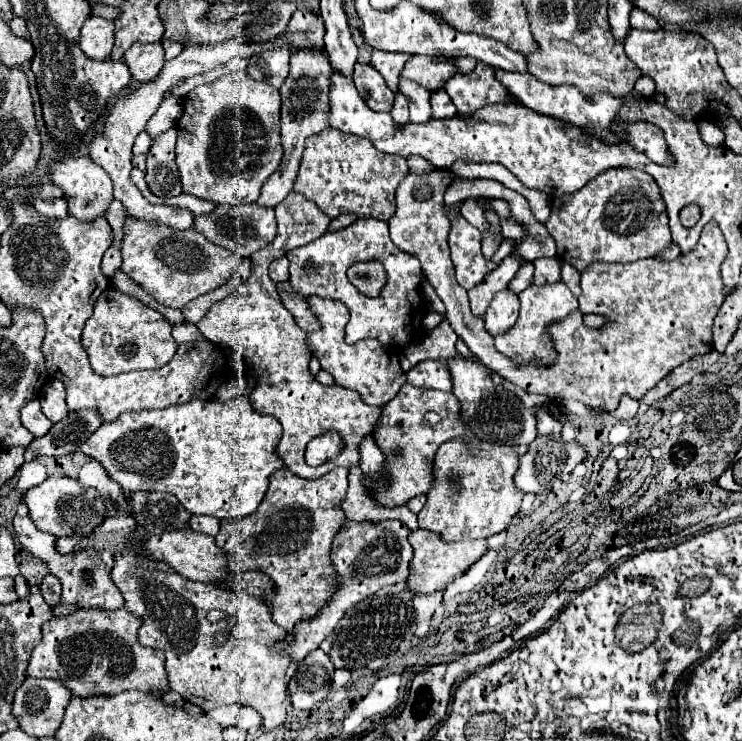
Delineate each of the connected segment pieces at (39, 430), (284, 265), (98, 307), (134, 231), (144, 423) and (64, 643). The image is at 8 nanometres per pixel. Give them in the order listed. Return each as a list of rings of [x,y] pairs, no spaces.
[[[35,398],[35,400],[29,400],[29,402],[21,408],[21,424],[23,424],[35,438],[41,438],[41,436],[47,434],[47,430],[53,426],[53,422],[43,416],[37,398]]]
[[[275,260],[269,268],[269,276],[273,282],[287,282],[289,280],[289,262],[287,260]]]
[[[109,286],[95,302],[93,316],[83,328],[83,348],[89,354],[91,368],[103,376],[117,376],[131,370],[157,370],[165,366],[177,350],[169,328],[169,322],[157,310]]]
[[[127,216],[123,232],[121,270],[139,282],[159,304],[171,308],[183,308],[189,300],[223,286],[237,270],[241,260],[237,254],[227,252],[227,248],[207,242],[193,228],[175,232],[169,230],[169,226],[155,226]]]
[[[247,396],[233,398],[229,402],[203,402],[193,400],[181,406],[171,406],[163,410],[143,410],[121,414],[115,422],[103,424],[93,432],[81,450],[103,464],[109,478],[113,478],[127,492],[169,492],[191,514],[209,514],[215,518],[245,518],[257,510],[261,504],[269,476],[283,466],[277,456],[275,446],[281,438],[281,424],[273,416],[259,414],[253,410]]]
[[[77,610],[71,616],[55,616],[49,622],[43,624],[43,640],[33,648],[27,676],[33,678],[49,678],[49,670],[55,672],[55,678],[69,688],[73,696],[89,698],[89,696],[115,696],[125,690],[139,690],[155,700],[161,700],[165,692],[169,692],[167,684],[167,672],[165,672],[165,654],[161,650],[145,648],[137,640],[137,628],[141,624],[141,618],[131,616],[127,610],[113,610],[113,612],[101,612],[101,610]]]

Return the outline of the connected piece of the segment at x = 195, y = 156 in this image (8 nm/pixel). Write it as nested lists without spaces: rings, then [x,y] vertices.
[[[231,72],[211,84],[193,88],[183,98],[183,116],[177,130],[177,166],[181,184],[187,194],[211,200],[217,204],[249,204],[259,198],[263,182],[281,162],[281,136],[279,136],[279,90],[249,78],[245,72]]]

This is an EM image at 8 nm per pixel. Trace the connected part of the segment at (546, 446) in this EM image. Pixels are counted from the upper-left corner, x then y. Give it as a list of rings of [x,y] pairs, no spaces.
[[[537,436],[535,442],[531,444],[531,452],[519,458],[519,468],[515,472],[515,486],[521,492],[539,494],[543,490],[549,490],[555,478],[563,478],[565,474],[569,474],[581,460],[585,460],[585,448],[581,444],[555,440],[553,436]]]

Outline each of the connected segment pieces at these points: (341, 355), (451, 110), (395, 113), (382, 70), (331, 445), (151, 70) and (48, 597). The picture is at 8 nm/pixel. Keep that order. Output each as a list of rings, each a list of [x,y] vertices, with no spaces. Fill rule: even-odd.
[[[309,296],[305,300],[311,312],[315,312],[315,318],[321,322],[319,332],[307,334],[309,350],[313,358],[321,362],[321,368],[335,378],[335,384],[359,392],[363,402],[371,406],[383,406],[393,400],[405,382],[405,372],[401,370],[400,353],[396,346],[382,344],[379,340],[359,340],[357,344],[347,344],[343,340],[345,324],[349,320],[349,310],[345,304],[337,300],[323,300],[319,296]]]
[[[445,90],[431,94],[431,108],[433,108],[433,118],[451,118],[457,114],[455,104],[451,104],[451,98],[447,96]]]
[[[397,92],[393,108],[391,108],[391,116],[393,116],[393,120],[397,124],[407,124],[409,122],[409,118],[407,118],[407,104],[409,104],[407,96],[403,96],[401,92]]]
[[[373,50],[373,58],[371,58],[371,66],[375,70],[379,70],[379,74],[385,78],[387,86],[397,92],[397,78],[403,70],[403,64],[409,60],[407,54],[399,54],[399,52],[383,52],[383,50]]]
[[[327,432],[327,436],[319,436],[311,440],[305,451],[305,460],[310,466],[319,466],[321,462],[333,458],[341,448],[341,438],[337,432]]]
[[[161,42],[155,44],[133,44],[125,56],[123,62],[129,66],[131,78],[145,84],[151,82],[163,68],[163,46]]]
[[[47,574],[39,586],[41,590],[41,596],[45,598],[45,602],[49,606],[55,606],[57,600],[59,600],[59,594],[61,594],[61,582],[53,576],[53,574]]]

